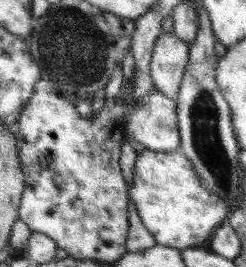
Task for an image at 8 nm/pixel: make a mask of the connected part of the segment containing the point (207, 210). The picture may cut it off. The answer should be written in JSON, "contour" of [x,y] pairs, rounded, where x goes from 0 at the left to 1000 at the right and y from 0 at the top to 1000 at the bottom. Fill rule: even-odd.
{"contour":[[[585,562],[549,596],[524,749],[642,918],[744,936],[821,918],[931,813],[935,753],[894,749],[833,704],[740,569]]]}

